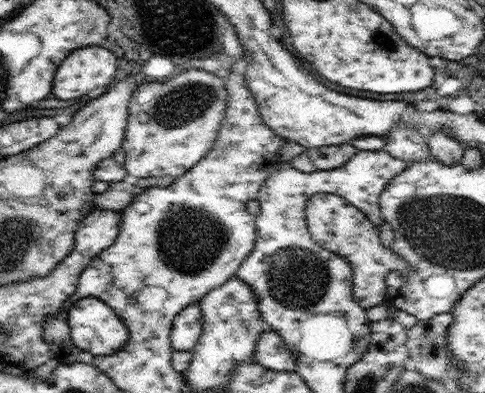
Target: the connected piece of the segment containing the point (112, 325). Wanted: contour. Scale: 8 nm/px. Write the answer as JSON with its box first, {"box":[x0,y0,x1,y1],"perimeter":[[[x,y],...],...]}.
{"box":[66,297,129,357],"perimeter":[[[97,297],[79,299],[74,307],[70,308],[66,321],[74,345],[80,346],[85,351],[92,352],[100,357],[116,353],[127,344],[129,339],[129,331],[120,320],[120,317],[107,303]]]}

